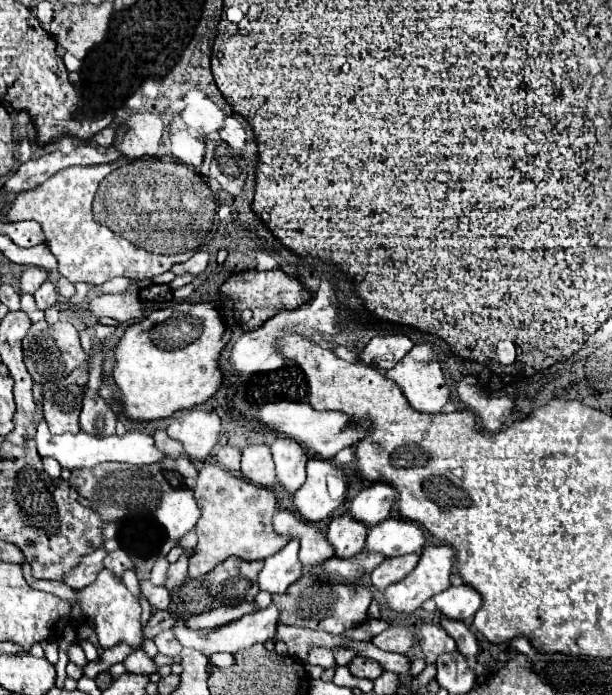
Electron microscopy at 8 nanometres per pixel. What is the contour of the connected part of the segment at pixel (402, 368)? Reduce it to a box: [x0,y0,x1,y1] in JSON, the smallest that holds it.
[386,345,452,413]

